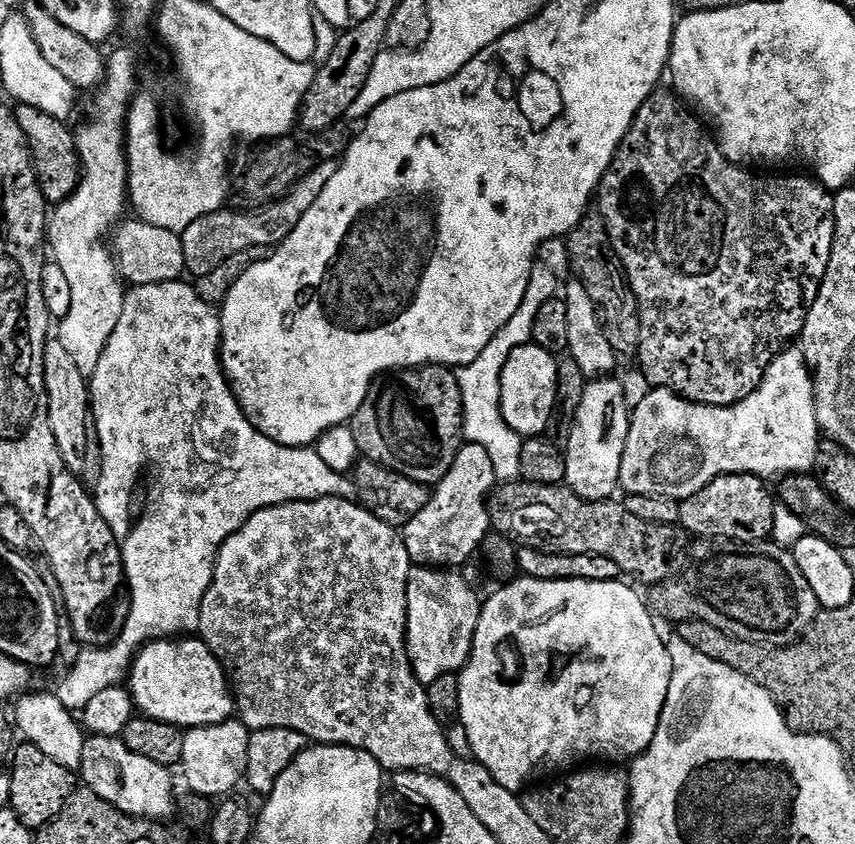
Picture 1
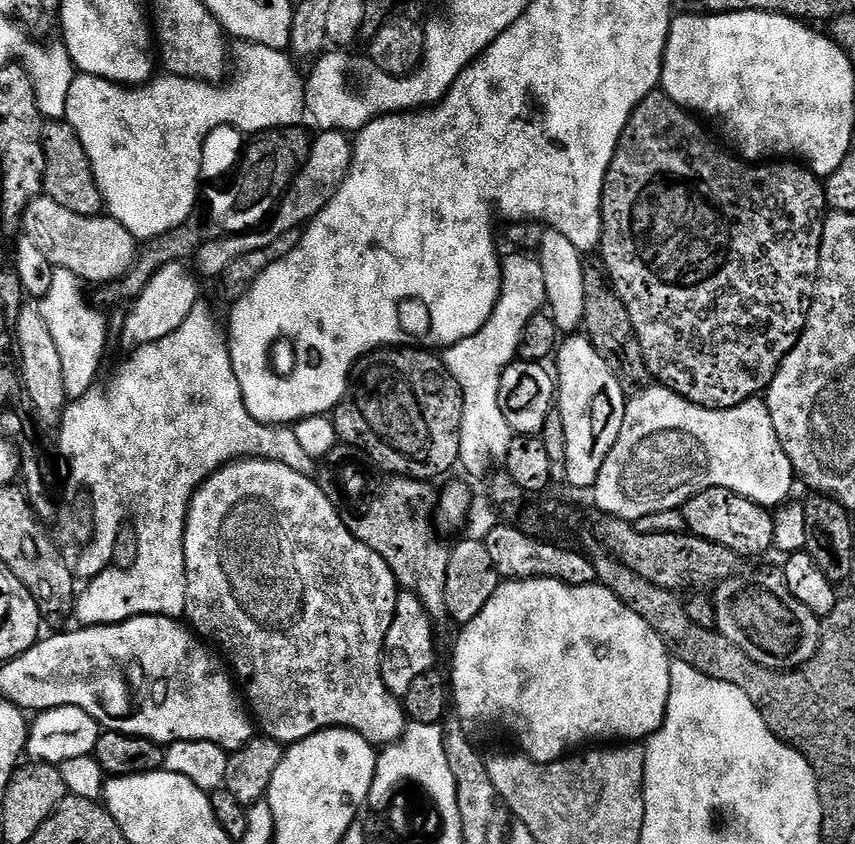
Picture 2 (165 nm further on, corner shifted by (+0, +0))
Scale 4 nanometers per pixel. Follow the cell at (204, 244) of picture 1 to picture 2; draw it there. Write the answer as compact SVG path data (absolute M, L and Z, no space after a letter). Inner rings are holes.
M321 131L319 135L317 140L315 137L311 141L308 158L300 167L295 182L288 187L288 192L280 201L274 213L274 219L267 225L269 228L265 232L262 232L263 230L251 230L237 235L224 234L219 238L206 241L197 250L194 257L194 268L200 276L202 274L204 276L216 276L216 278L223 277L224 271L230 266L230 262L242 258L242 254L250 254L250 250L271 248L275 240L284 240L287 237L287 232L294 231L296 227L299 229L301 226L307 225L332 201L336 192L343 186L344 180L347 179L349 170L352 169L354 144L344 132Z

